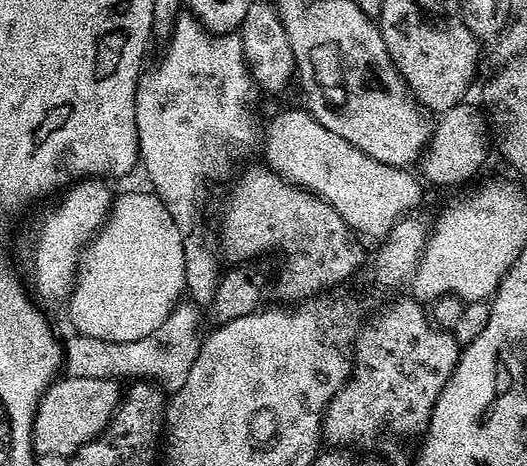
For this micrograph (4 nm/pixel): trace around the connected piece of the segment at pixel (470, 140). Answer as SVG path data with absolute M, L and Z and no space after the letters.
M464 101L440 114L426 150L419 163L422 178L437 187L453 187L475 176L487 159L491 149L491 133L486 114L476 105Z

